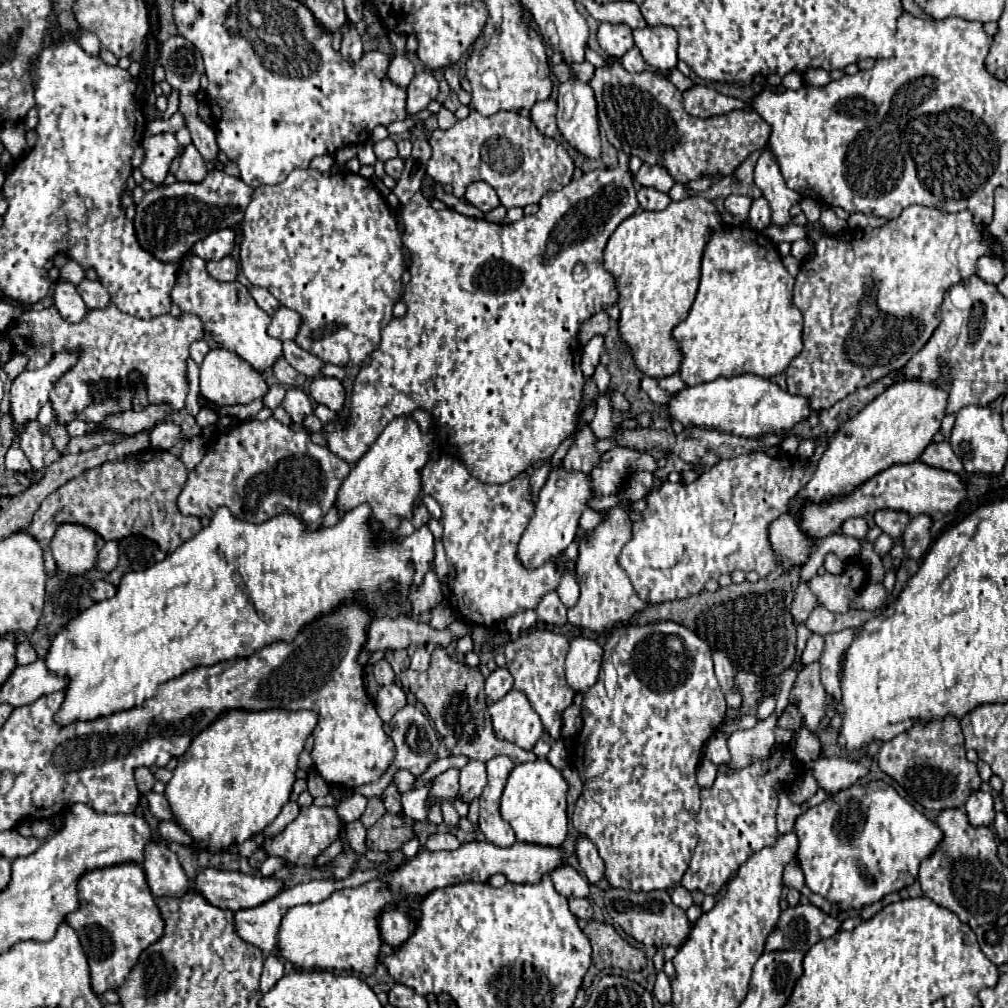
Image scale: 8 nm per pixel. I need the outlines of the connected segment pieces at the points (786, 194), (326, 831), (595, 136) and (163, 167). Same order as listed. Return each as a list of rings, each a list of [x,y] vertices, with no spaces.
[[[767,148],[755,166],[755,184],[761,188],[763,198],[769,202],[771,208],[771,224],[779,228],[787,228],[791,222],[789,208],[801,200],[801,194],[789,190],[779,168],[775,156]]]
[[[307,806],[307,808],[301,808],[299,816],[279,836],[267,840],[263,848],[267,850],[269,856],[283,856],[293,866],[315,866],[313,864],[315,856],[321,854],[337,836],[339,836],[339,816],[335,808]]]
[[[569,80],[559,86],[557,128],[563,138],[587,158],[601,156],[597,104],[589,84]]]
[[[161,132],[155,136],[147,136],[143,140],[143,166],[139,166],[139,170],[143,170],[143,176],[155,184],[163,184],[171,160],[179,154],[181,146],[174,134],[169,132]]]

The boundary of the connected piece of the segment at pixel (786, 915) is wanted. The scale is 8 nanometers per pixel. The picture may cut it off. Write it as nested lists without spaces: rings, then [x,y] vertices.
[[[799,904],[781,912],[773,932],[765,940],[765,952],[799,950],[807,952],[817,940],[839,930],[839,922],[811,904]]]

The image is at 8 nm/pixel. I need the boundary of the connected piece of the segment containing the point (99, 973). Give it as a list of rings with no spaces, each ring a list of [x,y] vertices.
[[[125,862],[85,872],[79,882],[79,908],[65,922],[77,932],[91,968],[95,994],[117,990],[125,984],[139,954],[163,936],[163,918],[147,886],[145,870],[137,862]]]

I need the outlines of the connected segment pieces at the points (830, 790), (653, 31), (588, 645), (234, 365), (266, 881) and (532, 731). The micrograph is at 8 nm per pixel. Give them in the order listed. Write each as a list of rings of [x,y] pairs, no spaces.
[[[819,758],[807,764],[807,772],[817,780],[817,786],[821,790],[825,790],[827,794],[835,794],[839,790],[853,786],[859,778],[863,778],[869,772],[869,758],[861,758],[859,762],[849,760],[849,758]]]
[[[645,26],[641,30],[633,32],[635,46],[641,50],[645,62],[655,68],[657,72],[669,74],[673,68],[677,68],[677,32],[669,26]]]
[[[589,638],[571,640],[567,658],[565,658],[565,678],[575,692],[587,692],[599,676],[603,660],[603,648],[599,642]]]
[[[225,348],[211,350],[205,356],[205,360],[201,362],[199,370],[201,370],[201,374],[199,374],[199,378],[201,378],[201,396],[215,402],[217,406],[249,404],[257,398],[263,398],[269,392],[269,386],[267,386],[263,374],[253,370],[253,366],[249,366],[241,356],[233,354],[231,350],[225,350]]]
[[[207,868],[197,874],[193,886],[209,900],[209,904],[235,912],[241,908],[255,908],[255,906],[265,904],[267,900],[275,898],[283,890],[283,880],[265,878],[261,874],[253,876],[253,874],[243,874],[243,872],[223,872],[223,870]]]
[[[511,690],[499,702],[489,704],[489,714],[497,738],[509,740],[523,750],[531,750],[545,734],[539,714],[531,708],[529,698],[519,690]]]

